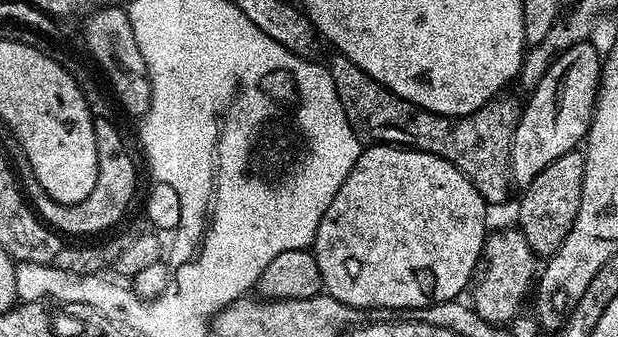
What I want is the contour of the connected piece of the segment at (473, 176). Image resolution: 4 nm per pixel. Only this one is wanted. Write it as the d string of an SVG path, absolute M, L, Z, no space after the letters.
M338 54L329 61L333 86L337 86L337 98L345 106L345 118L359 135L360 141L394 144L400 148L415 148L419 152L432 152L445 158L482 194L488 205L495 206L507 196L511 179L511 136L519 121L520 105L511 100L496 98L481 110L468 116L442 116L410 104L378 84L361 66L349 62Z

